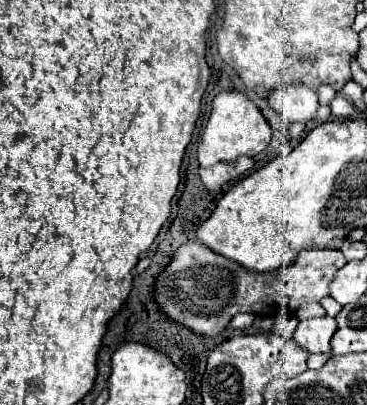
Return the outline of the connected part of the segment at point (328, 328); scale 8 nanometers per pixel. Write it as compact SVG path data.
M329 315L319 319L305 319L305 321L299 321L293 333L293 339L301 347L309 349L309 353L329 353L331 351L329 341L335 329L337 329L337 321Z

